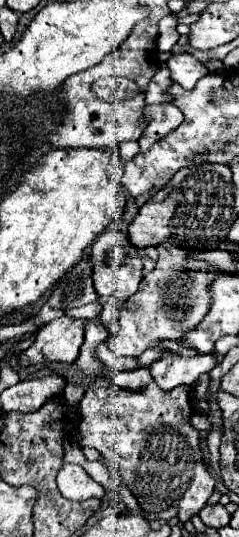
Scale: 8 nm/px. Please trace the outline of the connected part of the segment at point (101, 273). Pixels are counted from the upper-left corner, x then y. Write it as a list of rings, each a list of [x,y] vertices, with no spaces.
[[[102,232],[92,244],[94,260],[94,288],[98,296],[116,296],[118,300],[130,298],[142,280],[142,260],[136,254],[136,248],[128,242],[122,232]]]

